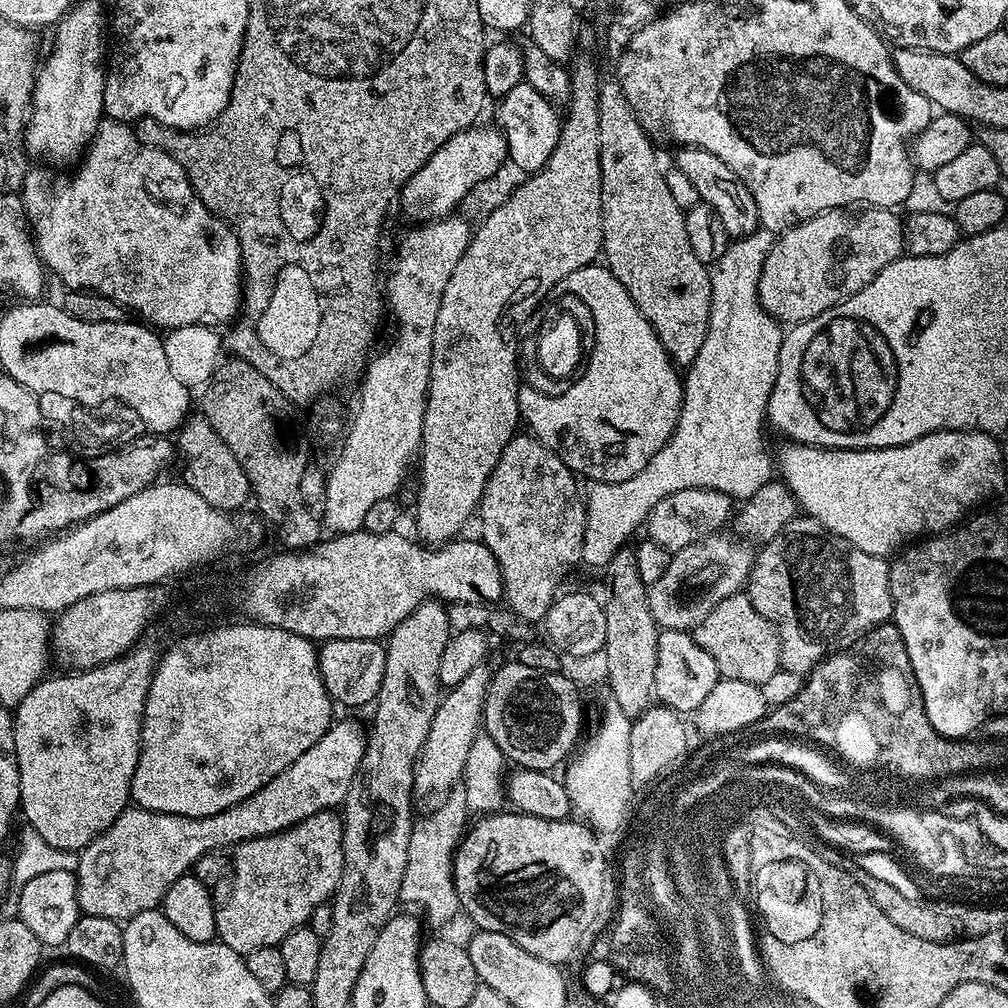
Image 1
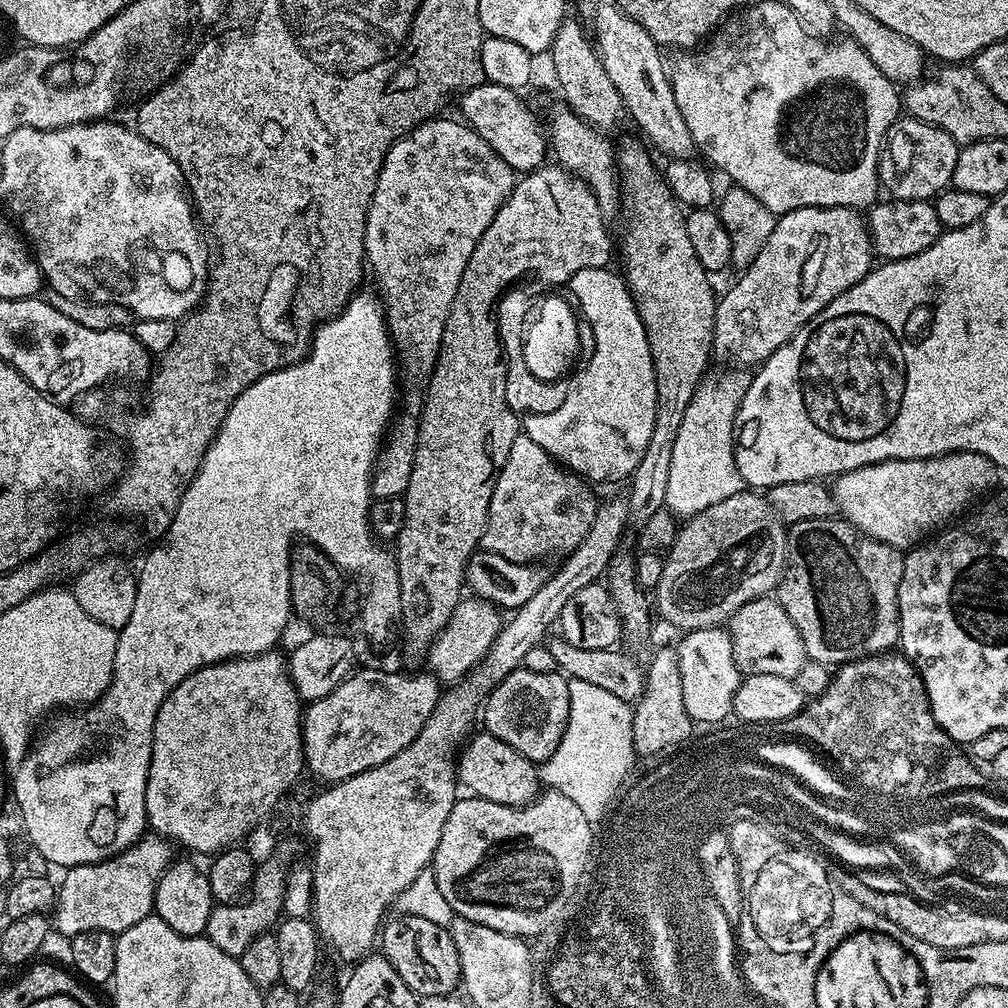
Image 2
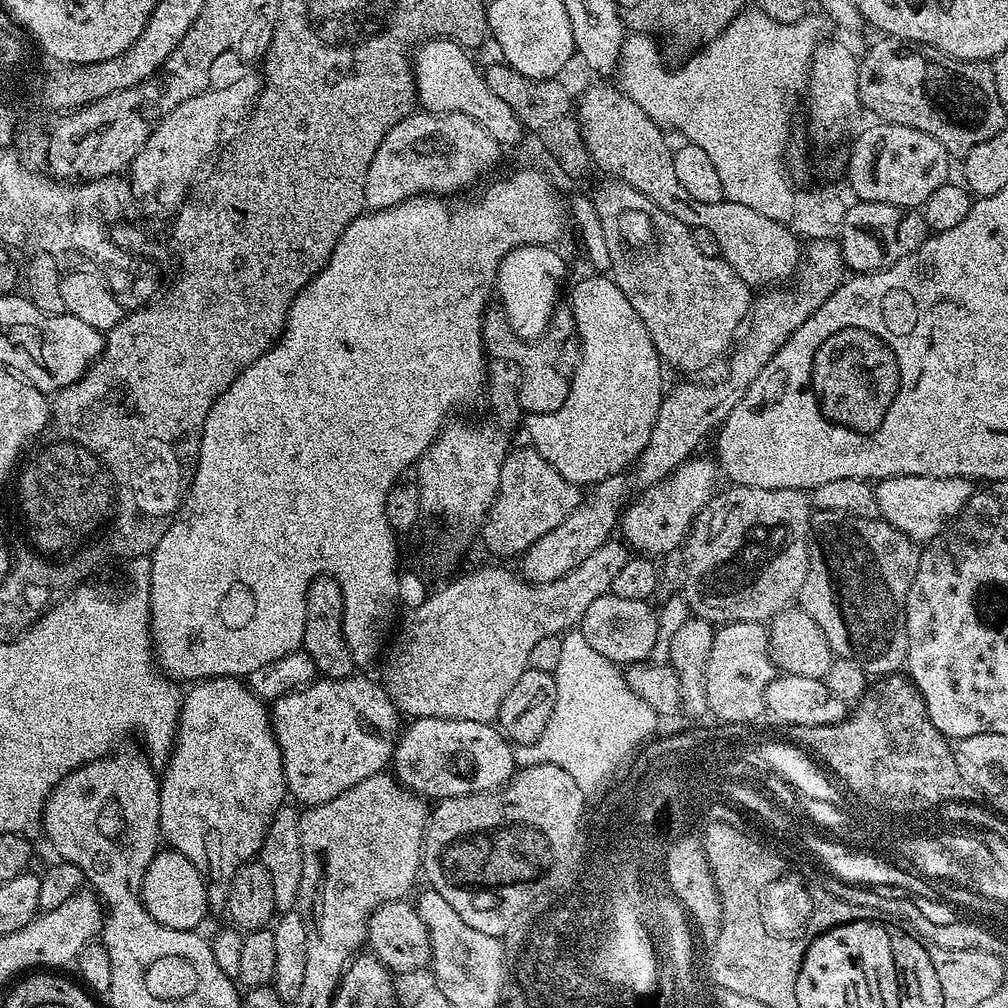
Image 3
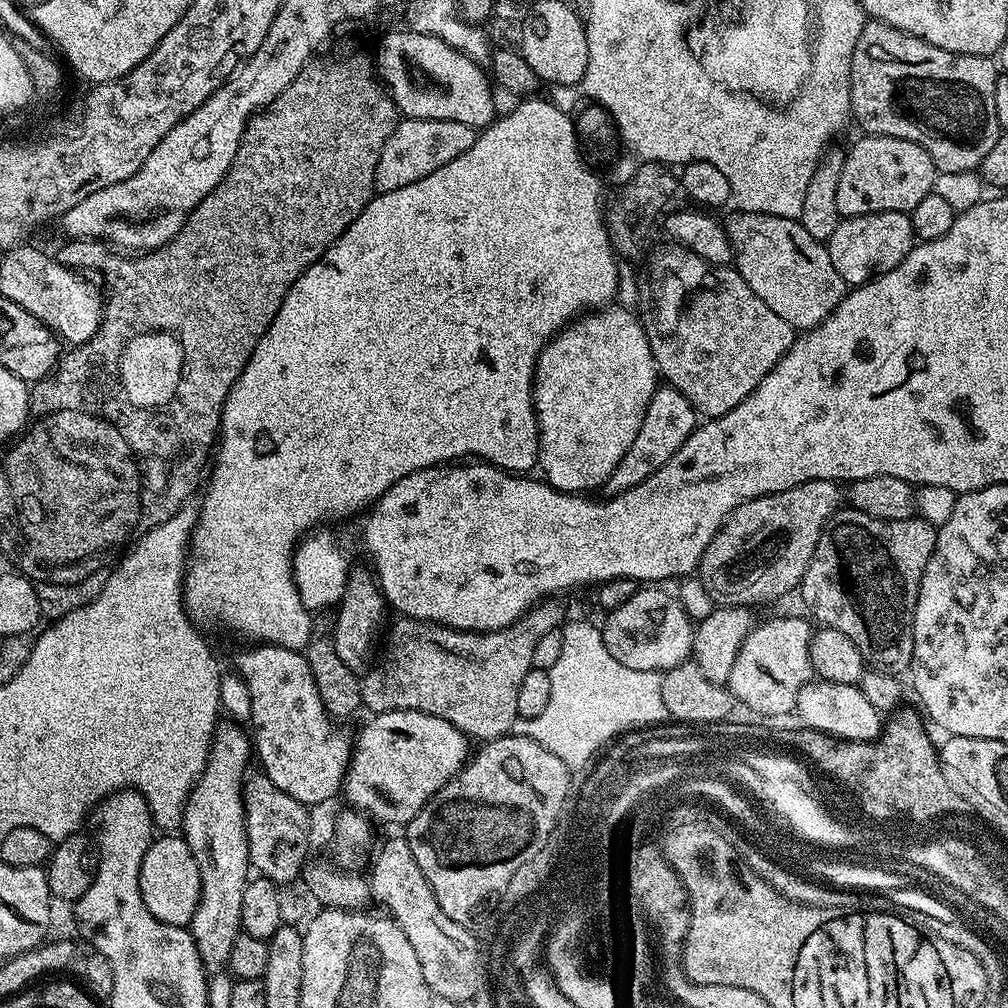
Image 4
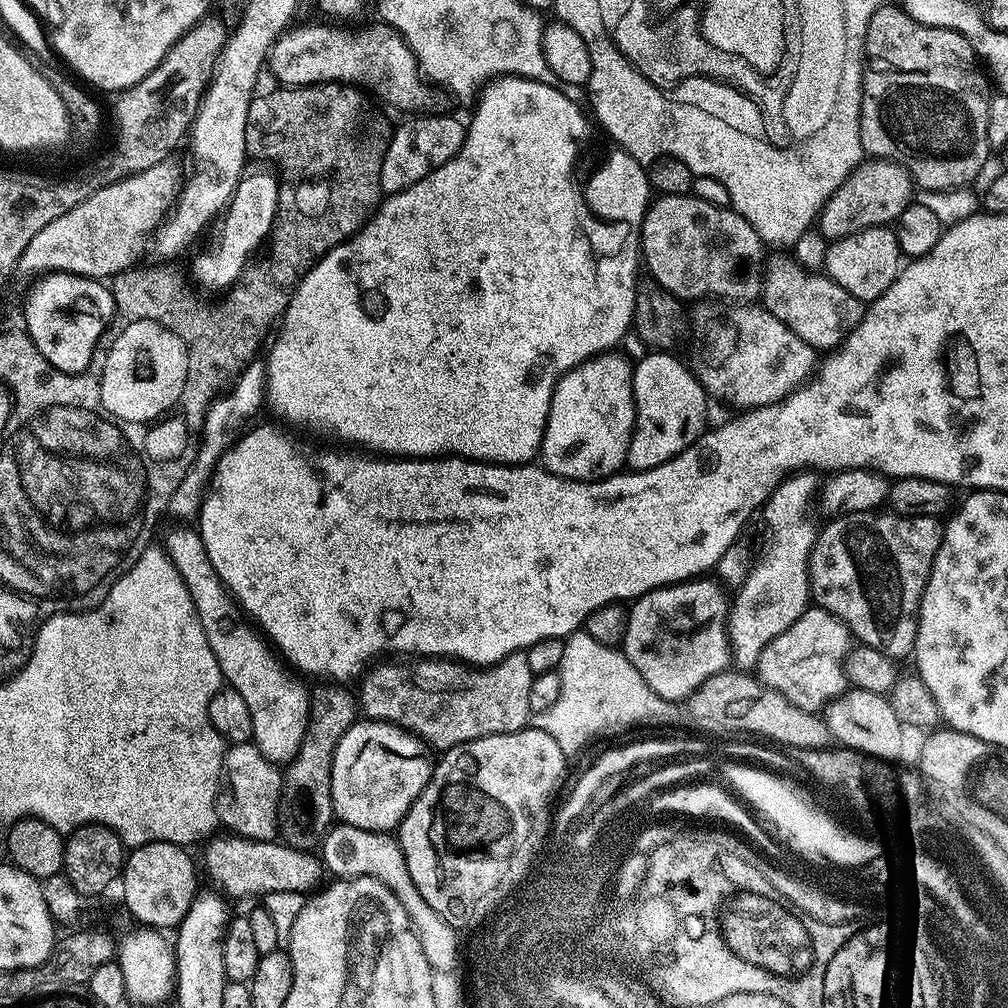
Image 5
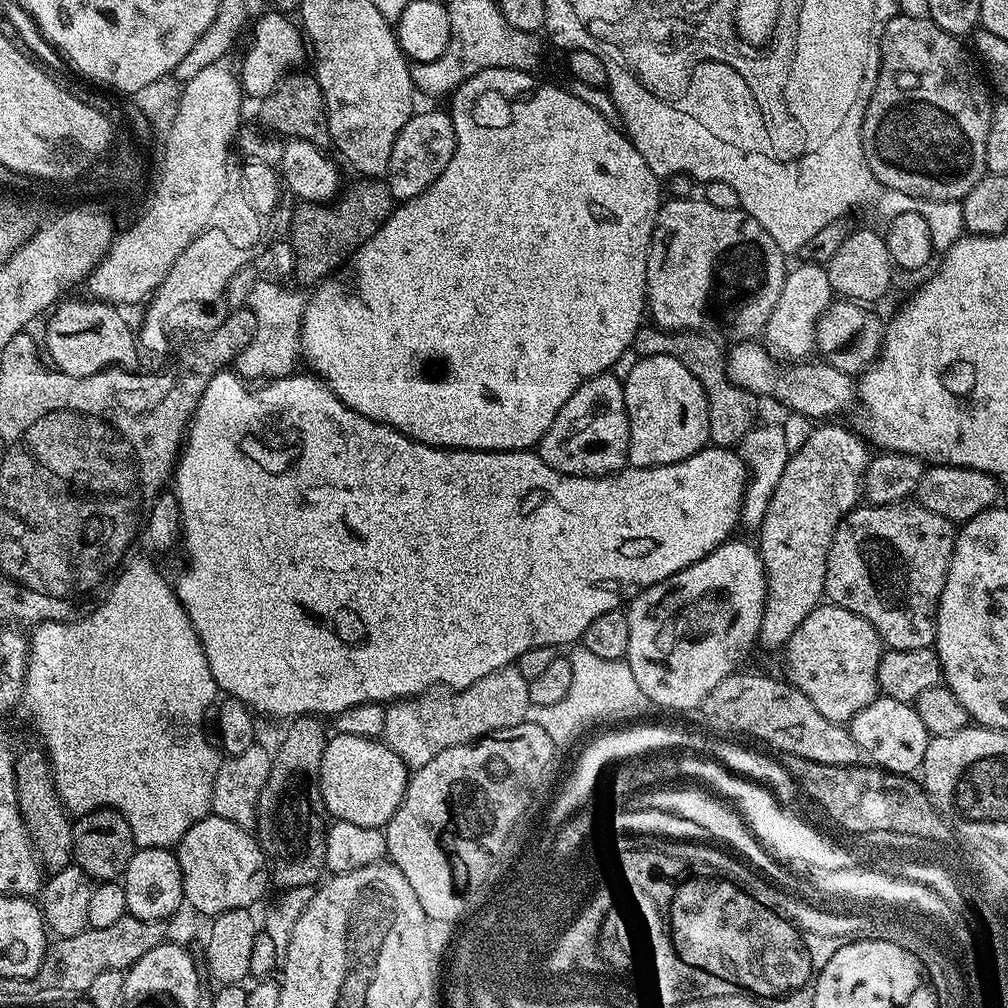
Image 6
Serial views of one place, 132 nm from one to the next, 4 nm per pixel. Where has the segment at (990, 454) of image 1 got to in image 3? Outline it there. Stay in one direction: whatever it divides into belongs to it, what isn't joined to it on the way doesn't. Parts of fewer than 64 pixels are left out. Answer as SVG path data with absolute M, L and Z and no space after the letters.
M891 476L875 485L880 516L917 542L933 540L951 520L968 505L974 491L973 481L966 478L926 478L925 476Z

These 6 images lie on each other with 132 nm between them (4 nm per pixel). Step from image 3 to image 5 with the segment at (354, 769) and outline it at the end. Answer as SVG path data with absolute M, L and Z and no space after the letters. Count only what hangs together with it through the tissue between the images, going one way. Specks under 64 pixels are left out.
M195 527L174 529L162 541L162 546L174 562L178 574L182 574L186 590L190 590L190 598L198 610L202 630L206 630L206 642L210 642L210 650L214 650L221 677L227 687L242 696L242 701L250 710L252 740L256 748L262 750L271 764L287 765L302 746L308 725L309 689L304 689L300 681L303 679L286 666L285 661L270 647L269 641L251 623L236 624L236 615L241 615L242 609L236 603L236 597L218 578L218 570L214 570L206 554L206 546Z

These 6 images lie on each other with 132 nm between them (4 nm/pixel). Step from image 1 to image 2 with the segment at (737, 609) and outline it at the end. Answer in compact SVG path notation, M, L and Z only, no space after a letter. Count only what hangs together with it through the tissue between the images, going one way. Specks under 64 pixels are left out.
M759 596L751 600L726 621L726 631L732 639L734 658L741 673L778 674L778 678L792 680L809 659L802 646L802 634L798 634L798 626L790 622L790 614L782 610L779 599Z

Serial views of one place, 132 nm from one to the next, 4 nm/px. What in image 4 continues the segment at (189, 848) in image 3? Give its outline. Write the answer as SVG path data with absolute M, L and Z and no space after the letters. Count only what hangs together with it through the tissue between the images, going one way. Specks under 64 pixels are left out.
M221 723L212 735L208 761L188 796L182 825L182 835L200 871L200 901L190 931L200 961L209 973L228 967L234 938L242 932L242 894L250 879L248 835L244 829L244 782L250 772L248 763L254 760L254 745L249 733L240 729L243 727L227 723Z

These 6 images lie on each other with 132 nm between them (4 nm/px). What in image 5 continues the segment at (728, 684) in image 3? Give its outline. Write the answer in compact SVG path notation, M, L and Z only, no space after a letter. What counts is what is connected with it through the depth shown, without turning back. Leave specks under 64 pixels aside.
M809 606L778 638L758 654L754 675L760 683L782 695L798 710L819 713L846 691L843 662L850 651L850 633L840 619L824 608Z

